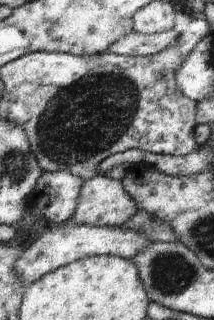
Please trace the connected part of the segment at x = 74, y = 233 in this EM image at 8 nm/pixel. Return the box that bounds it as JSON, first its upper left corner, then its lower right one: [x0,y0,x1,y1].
[17,221,151,285]

